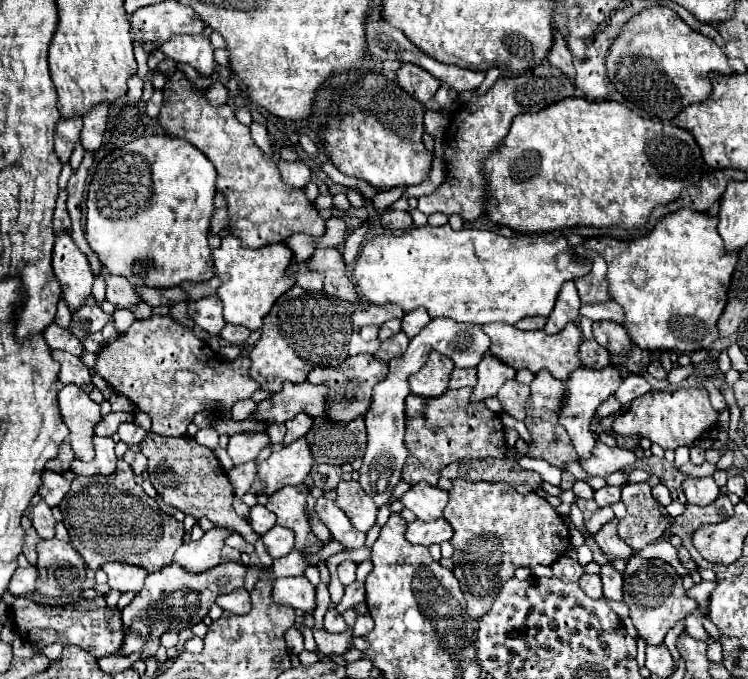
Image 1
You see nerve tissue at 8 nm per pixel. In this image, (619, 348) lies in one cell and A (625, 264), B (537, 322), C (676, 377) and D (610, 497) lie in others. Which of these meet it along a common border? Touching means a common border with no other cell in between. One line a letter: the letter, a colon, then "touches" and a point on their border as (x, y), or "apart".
A: touches (627, 334)
B: apart
C: apart
D: apart

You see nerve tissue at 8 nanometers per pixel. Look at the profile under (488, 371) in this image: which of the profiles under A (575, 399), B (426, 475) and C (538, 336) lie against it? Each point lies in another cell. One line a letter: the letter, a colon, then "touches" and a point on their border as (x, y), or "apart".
A: apart
B: touches (474, 401)
C: touches (502, 361)

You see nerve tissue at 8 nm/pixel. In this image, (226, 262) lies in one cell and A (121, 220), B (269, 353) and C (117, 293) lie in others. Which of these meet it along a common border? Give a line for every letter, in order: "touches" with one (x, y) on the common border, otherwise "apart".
A: touches (214, 262)
B: touches (274, 303)
C: apart

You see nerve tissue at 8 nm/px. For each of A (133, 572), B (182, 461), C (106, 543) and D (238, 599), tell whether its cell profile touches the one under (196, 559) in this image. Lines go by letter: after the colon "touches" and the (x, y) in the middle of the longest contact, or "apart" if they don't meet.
A: apart
B: touches (224, 527)
C: touches (176, 551)
D: apart

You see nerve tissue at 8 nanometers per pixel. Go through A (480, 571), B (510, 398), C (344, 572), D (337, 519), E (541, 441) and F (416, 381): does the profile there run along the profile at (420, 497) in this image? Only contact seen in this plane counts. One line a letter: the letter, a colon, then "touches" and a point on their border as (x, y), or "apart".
A: touches (445, 504)
B: apart
C: apart
D: apart
E: apart
F: apart

